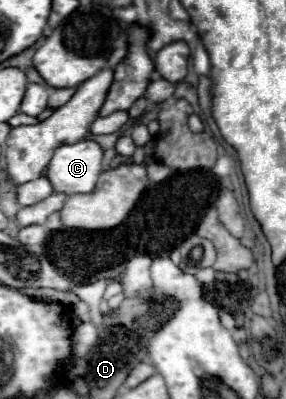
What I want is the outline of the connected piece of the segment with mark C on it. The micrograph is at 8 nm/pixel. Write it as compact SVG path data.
M94 139L62 145L46 169L46 177L58 193L88 193L102 173L102 147Z

